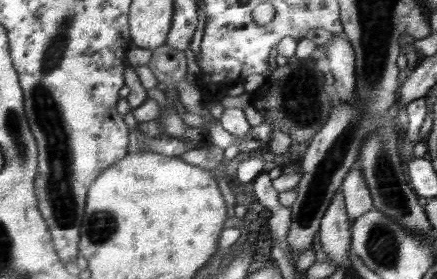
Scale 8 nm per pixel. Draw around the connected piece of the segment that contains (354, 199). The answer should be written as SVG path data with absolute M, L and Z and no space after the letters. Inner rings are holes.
M361 162L351 167L340 193L345 197L350 219L357 219L372 208L372 196L361 172Z

